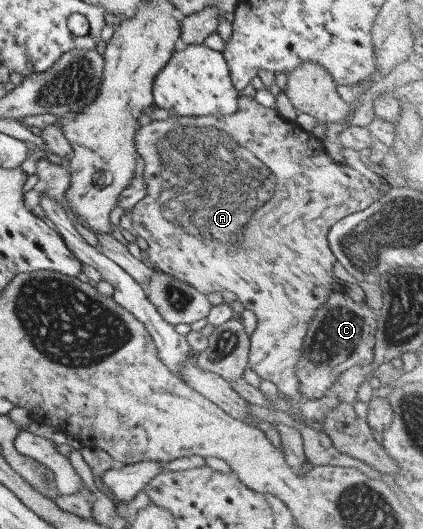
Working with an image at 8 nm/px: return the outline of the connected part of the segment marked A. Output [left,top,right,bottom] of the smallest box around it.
[130,92,383,405]

